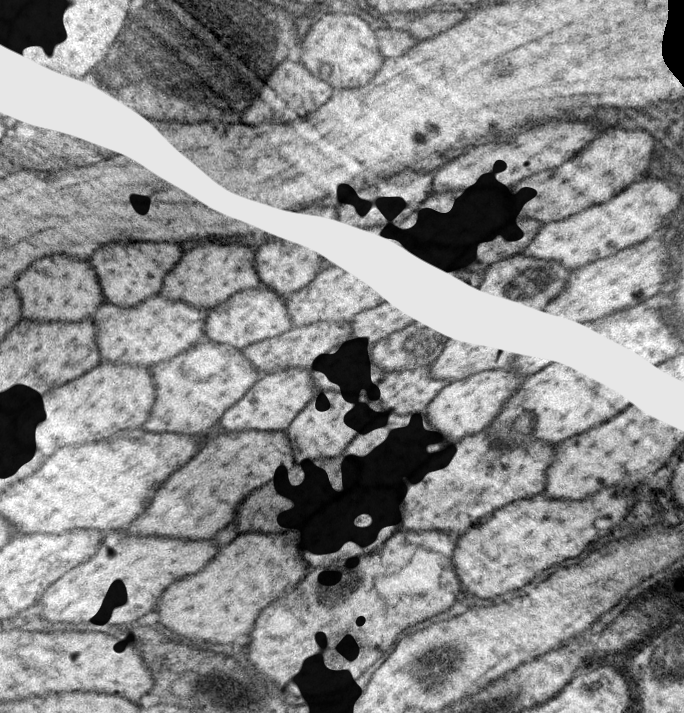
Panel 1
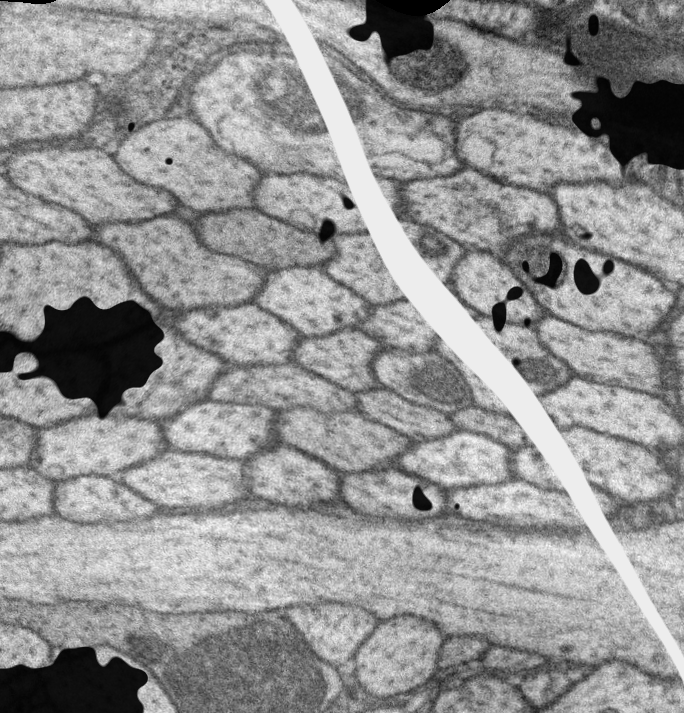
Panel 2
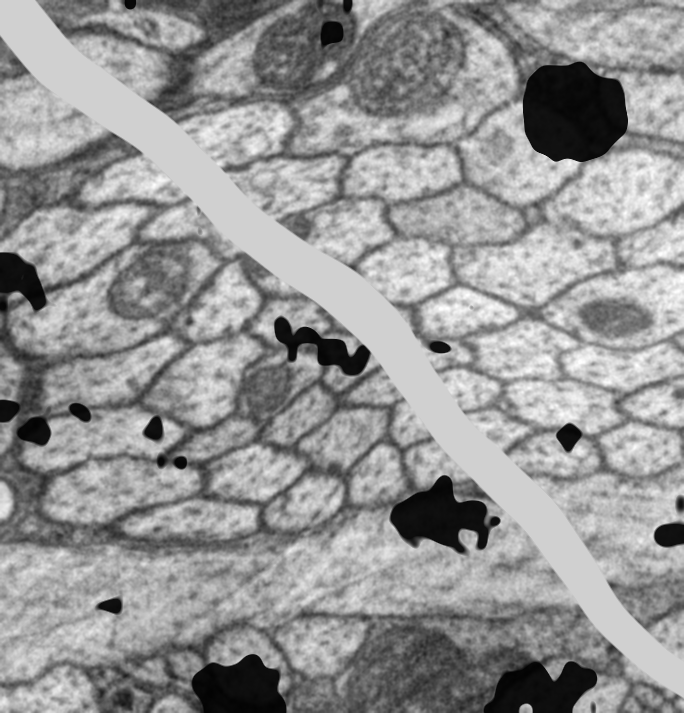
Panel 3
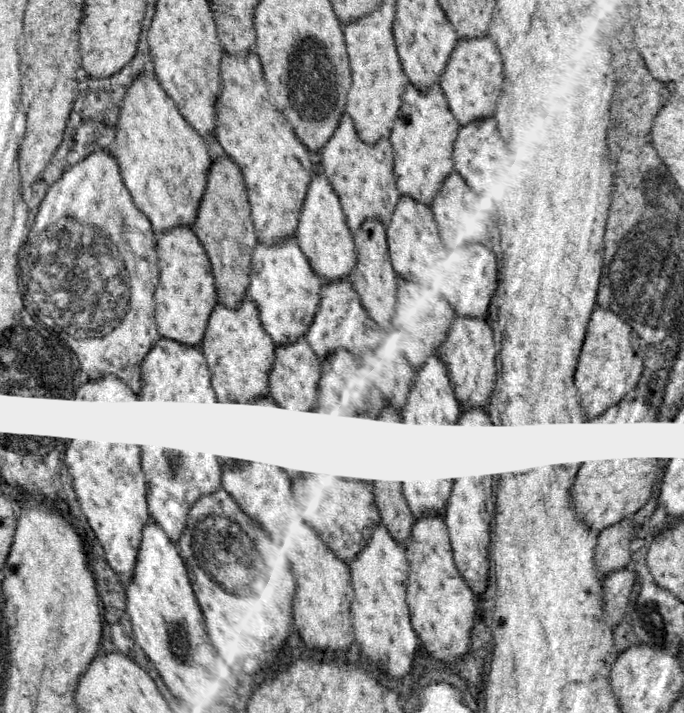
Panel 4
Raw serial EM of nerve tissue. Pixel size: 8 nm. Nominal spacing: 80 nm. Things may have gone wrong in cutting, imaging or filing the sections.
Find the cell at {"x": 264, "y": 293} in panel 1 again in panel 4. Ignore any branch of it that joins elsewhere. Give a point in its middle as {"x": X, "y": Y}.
{"x": 413, "y": 239}

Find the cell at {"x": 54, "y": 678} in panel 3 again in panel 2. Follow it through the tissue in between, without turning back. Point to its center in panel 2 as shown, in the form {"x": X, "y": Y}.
{"x": 616, "y": 701}

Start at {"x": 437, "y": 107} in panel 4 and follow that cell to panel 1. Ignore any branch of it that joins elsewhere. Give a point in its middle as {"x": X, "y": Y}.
{"x": 150, "y": 333}

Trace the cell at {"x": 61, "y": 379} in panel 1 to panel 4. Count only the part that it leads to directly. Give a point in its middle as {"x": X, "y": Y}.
{"x": 424, "y": 40}

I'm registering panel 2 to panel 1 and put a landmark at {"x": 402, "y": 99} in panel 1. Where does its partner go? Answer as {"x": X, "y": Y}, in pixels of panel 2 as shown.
{"x": 448, "y": 595}

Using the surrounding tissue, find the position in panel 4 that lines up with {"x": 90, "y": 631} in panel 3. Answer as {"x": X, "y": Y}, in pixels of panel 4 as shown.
{"x": 583, "y": 637}

